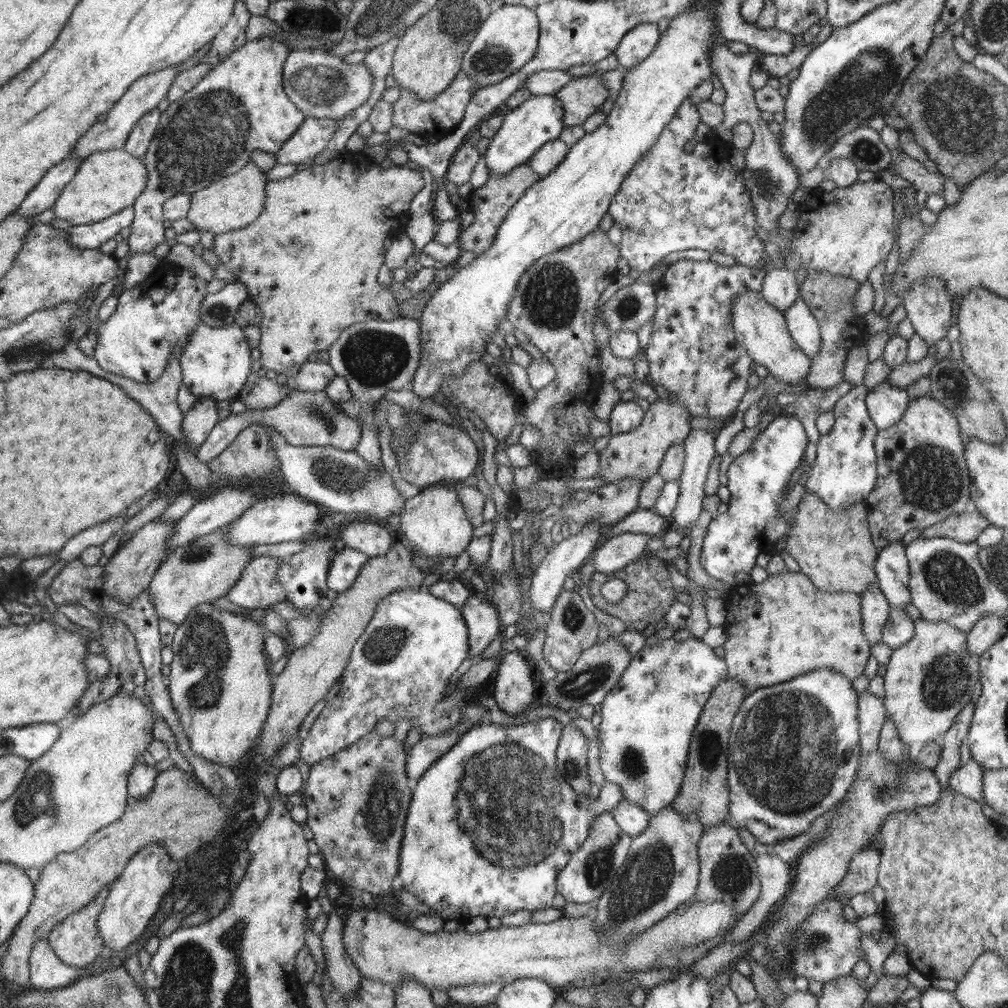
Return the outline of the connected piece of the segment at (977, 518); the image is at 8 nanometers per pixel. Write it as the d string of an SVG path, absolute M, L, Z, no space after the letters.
M964 512L962 515L951 515L944 521L937 522L921 530L920 537L953 538L958 542L972 542L990 524L980 512Z

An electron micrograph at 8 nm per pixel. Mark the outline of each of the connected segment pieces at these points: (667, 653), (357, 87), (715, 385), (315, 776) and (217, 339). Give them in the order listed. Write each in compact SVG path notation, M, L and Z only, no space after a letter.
M674 637L659 641L654 645L645 644L634 656L631 657L629 665L626 670L622 673L618 684L604 697L601 702L602 708L600 708L602 722L598 726L598 738L599 747L601 748L600 753L600 766L605 778L605 782L611 782L612 784L617 784L622 790L623 798L631 803L637 804L642 807L648 815L660 812L666 807L670 807L672 801L678 796L682 781L685 777L688 751L690 748L690 739L692 738L692 733L698 724L700 719L700 714L702 713L704 703L710 698L711 692L714 687L717 687L728 677L727 664L725 659L718 657L713 649L706 646L701 639L696 637L676 640Z
M292 50L287 56L283 66L282 86L286 96L292 101L296 108L302 111L306 117L319 119L342 120L349 115L355 108L362 106L372 93L373 74L363 63L348 64L342 57L333 55L323 50Z
M680 259L679 261L674 262L674 264L668 264L667 272L664 272L664 274L662 274L662 276L654 283L653 287L656 291L656 310L655 315L652 318L653 332L648 345L643 352L645 359L649 364L649 377L651 378L651 382L655 385L659 384L660 386L664 386L664 388L672 394L672 397L676 397L677 401L680 401L686 407L686 410L692 416L704 416L706 418L712 418L712 420L724 420L724 424L732 418L737 406L742 400L742 397L746 394L748 389L748 377L752 372L751 368L754 362L751 359L751 356L746 352L746 350L744 350L744 347L736 340L732 326L731 306L733 300L743 292L748 292L749 290L761 292L766 273L767 270L765 268L750 268L749 266L738 263L728 267L722 266L710 259L702 261Z
M373 730L348 748L311 765L301 791L307 808L304 824L318 844L325 862L323 869L340 878L350 888L382 895L392 888L392 880L398 876L401 842L413 791L413 782L406 772L407 754L405 741L396 741L393 735L382 737Z
M201 322L191 332L189 343L180 356L183 384L190 394L195 397L212 397L216 402L238 399L238 392L255 369L246 340L243 328L235 322L219 328Z

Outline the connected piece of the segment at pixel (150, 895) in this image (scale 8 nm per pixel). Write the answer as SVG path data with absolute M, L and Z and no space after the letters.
M158 843L149 844L132 855L117 880L110 884L102 913L96 921L104 948L109 948L115 955L146 930L150 919L160 907L160 901L170 892L172 882L178 874L178 866L180 863L172 860L167 850Z

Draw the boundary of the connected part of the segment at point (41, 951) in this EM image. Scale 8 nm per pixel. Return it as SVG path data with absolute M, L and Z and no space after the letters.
M38 940L29 958L31 989L38 992L52 992L72 985L86 975L99 972L98 965L75 968L58 959L47 940Z

